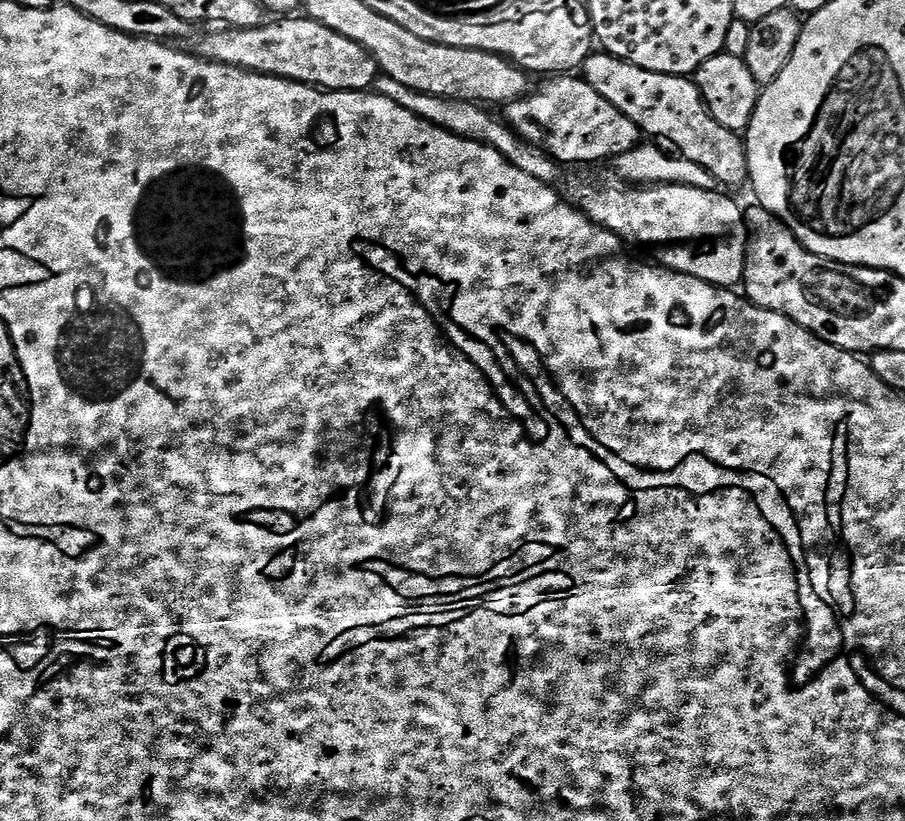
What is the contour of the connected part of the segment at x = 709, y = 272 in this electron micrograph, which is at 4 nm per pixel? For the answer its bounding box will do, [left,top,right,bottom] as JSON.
[567,180,748,289]

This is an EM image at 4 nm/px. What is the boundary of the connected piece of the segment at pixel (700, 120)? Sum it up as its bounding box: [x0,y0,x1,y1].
[582,50,749,189]

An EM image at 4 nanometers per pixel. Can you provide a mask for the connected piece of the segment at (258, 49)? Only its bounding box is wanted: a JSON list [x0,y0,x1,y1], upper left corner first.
[198,18,378,92]

